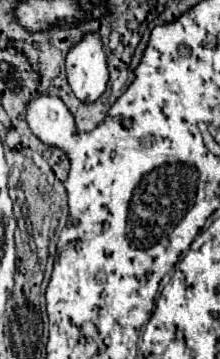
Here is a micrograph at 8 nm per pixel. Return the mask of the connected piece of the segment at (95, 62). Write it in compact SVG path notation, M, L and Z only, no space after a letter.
M83 34L67 52L67 80L75 96L87 104L95 102L109 82L107 58L99 34Z

